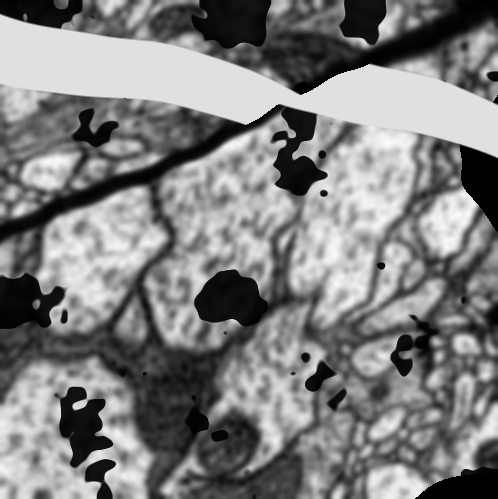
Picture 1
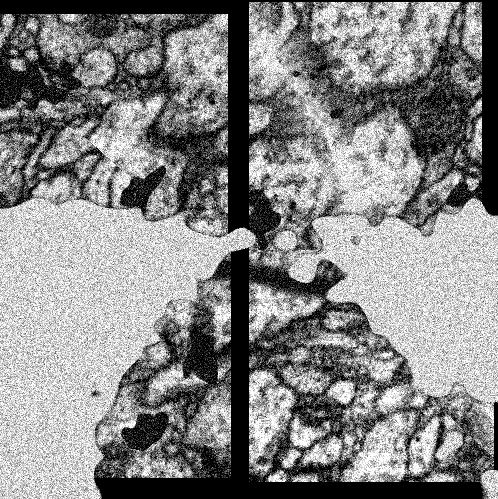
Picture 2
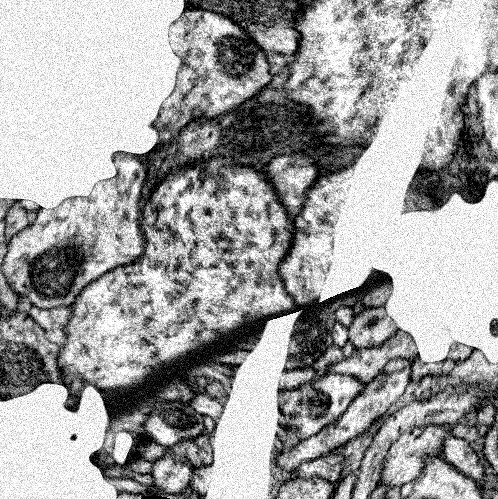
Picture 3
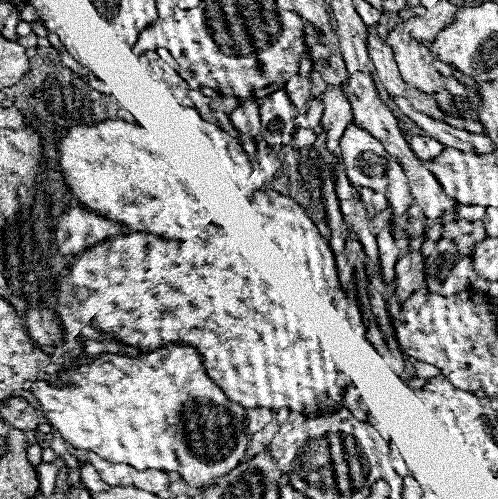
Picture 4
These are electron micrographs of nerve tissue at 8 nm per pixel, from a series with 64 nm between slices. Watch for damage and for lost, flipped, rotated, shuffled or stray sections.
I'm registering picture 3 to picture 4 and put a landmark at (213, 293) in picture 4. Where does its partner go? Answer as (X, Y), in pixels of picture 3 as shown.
(201, 270)

